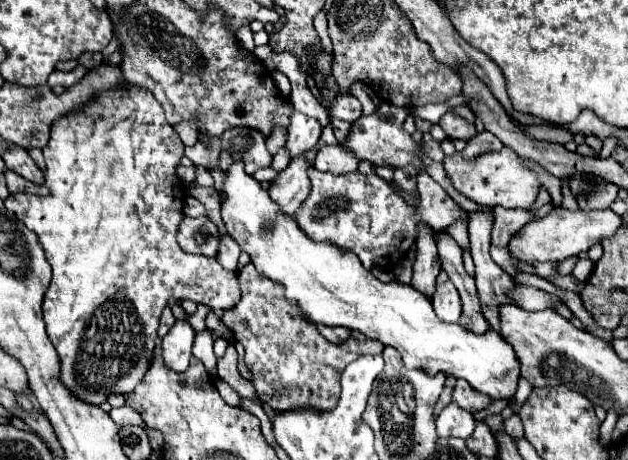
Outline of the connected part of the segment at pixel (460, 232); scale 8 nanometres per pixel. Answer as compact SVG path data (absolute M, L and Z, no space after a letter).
M459 221L459 225L453 225L447 229L447 233L459 243L459 247L467 249L469 247L469 231L467 231L467 221Z

